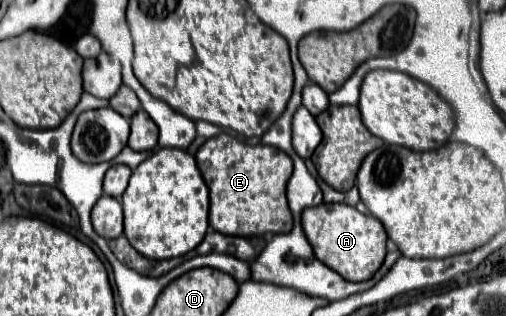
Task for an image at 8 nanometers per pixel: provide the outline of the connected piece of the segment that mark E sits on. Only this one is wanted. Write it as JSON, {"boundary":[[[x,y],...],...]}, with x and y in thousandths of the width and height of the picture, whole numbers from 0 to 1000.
{"boundary":[[[451,421],[411,440],[387,484],[387,522],[415,598],[415,718],[443,744],[498,750],[518,737],[569,737],[577,725],[577,674],[565,642],[565,573],[577,554],[577,503],[534,459],[486,459]]]}

